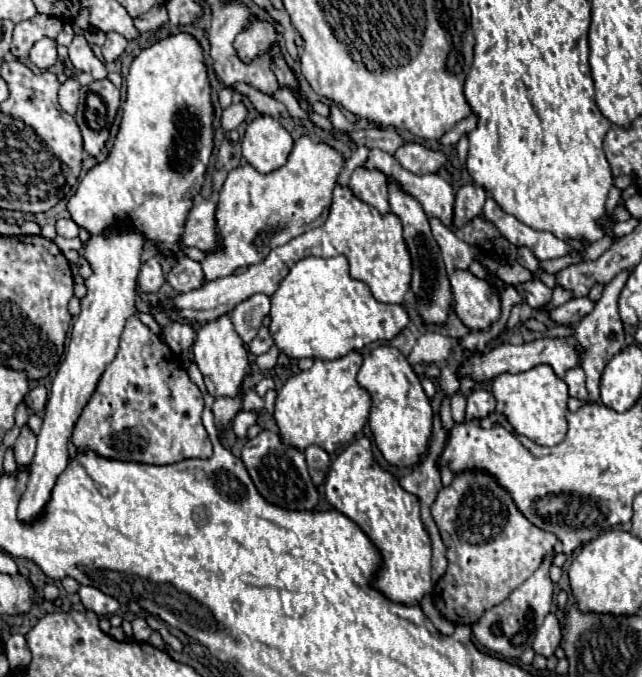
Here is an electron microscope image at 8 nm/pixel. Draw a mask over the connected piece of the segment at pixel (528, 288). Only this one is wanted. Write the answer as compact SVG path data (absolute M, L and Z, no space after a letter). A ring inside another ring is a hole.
M528 281L528 283L522 283L522 285L516 285L518 289L522 289L524 297L526 297L526 303L532 307L532 309L542 309L550 303L550 297L552 297L552 289L546 287L542 281Z

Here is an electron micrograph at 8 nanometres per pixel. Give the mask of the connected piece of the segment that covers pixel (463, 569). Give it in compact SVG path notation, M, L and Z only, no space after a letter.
M466 471L456 475L452 485L444 487L438 493L432 505L432 517L448 549L448 569L444 577L436 583L432 597L436 609L456 625L472 625L486 609L492 609L494 605L502 603L510 595L510 591L520 587L534 573L534 569L538 569L544 555L556 543L554 535L526 521L526 517L522 517L522 513L516 509L512 497L496 483L494 477L486 473Z

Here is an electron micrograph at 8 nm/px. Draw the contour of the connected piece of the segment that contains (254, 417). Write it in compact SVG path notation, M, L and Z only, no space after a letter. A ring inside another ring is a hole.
M242 409L242 411L236 415L232 429L234 429L234 433L236 433L238 437L246 437L246 429L248 429L250 425L256 425L256 423L258 423L258 413L256 413L256 411L246 411L246 409Z

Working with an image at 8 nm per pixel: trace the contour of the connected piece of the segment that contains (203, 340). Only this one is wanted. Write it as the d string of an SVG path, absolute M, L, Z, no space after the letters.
M222 315L214 321L208 321L208 325L200 327L196 331L196 341L194 341L194 347L192 347L192 355L194 355L194 363L198 365L198 369L204 377L206 391L214 399L236 397L240 393L240 387L242 387L244 377L248 373L248 351L246 351L242 339L238 337L238 333L234 331L228 315Z

